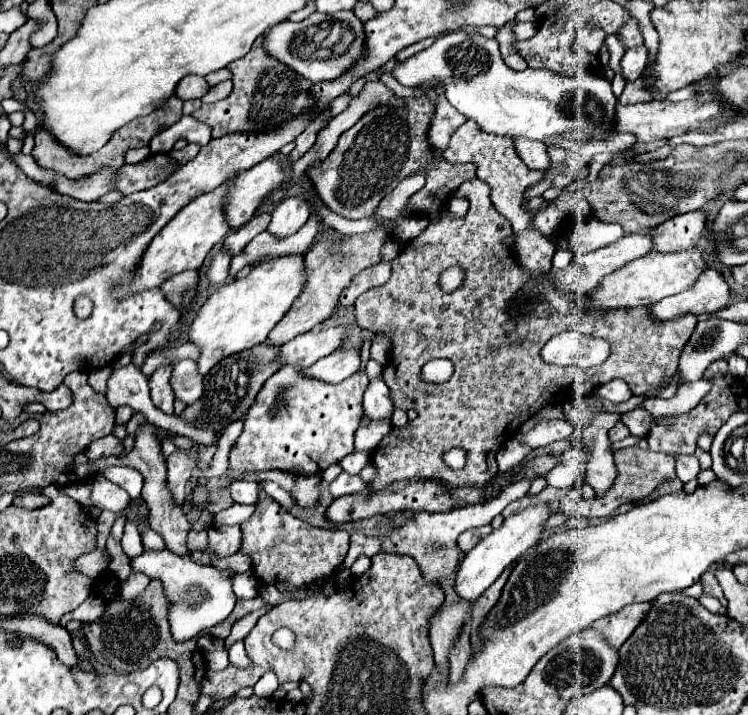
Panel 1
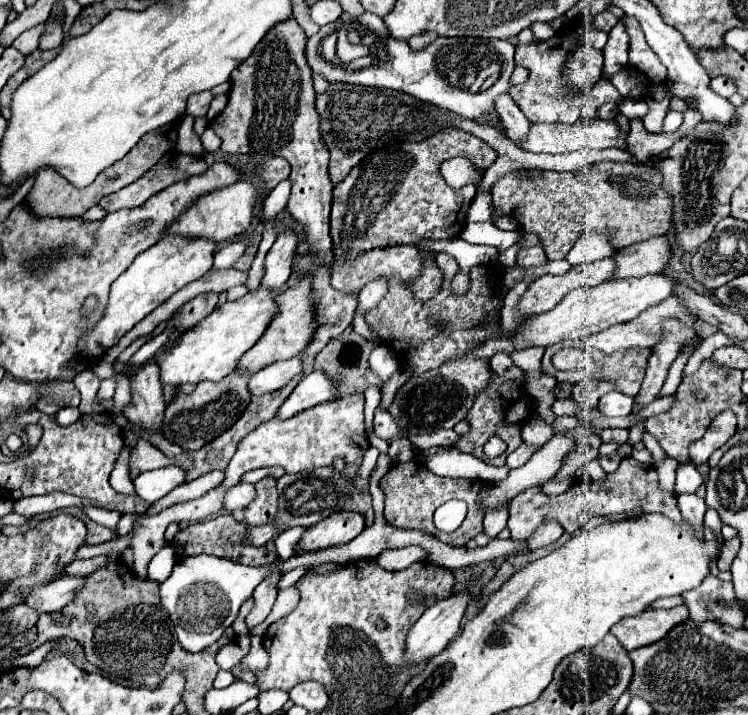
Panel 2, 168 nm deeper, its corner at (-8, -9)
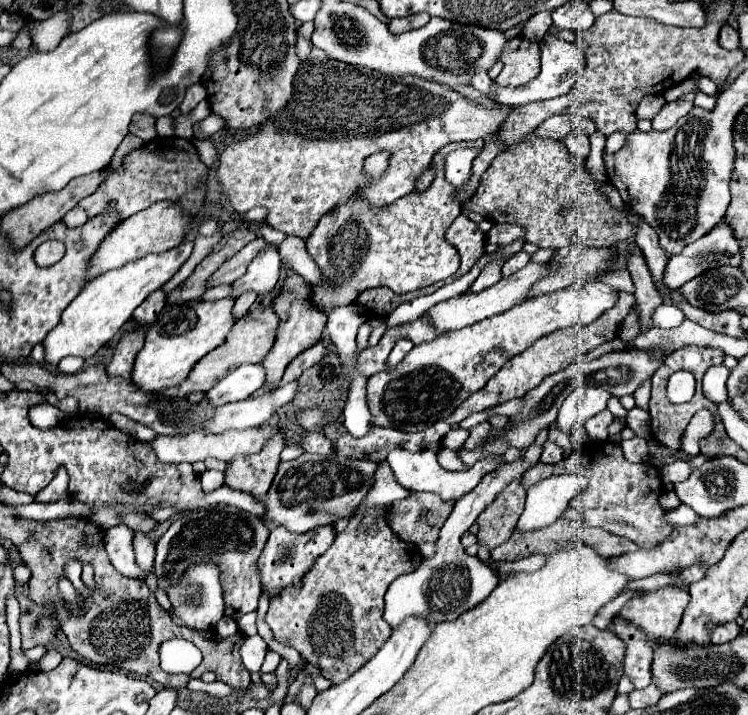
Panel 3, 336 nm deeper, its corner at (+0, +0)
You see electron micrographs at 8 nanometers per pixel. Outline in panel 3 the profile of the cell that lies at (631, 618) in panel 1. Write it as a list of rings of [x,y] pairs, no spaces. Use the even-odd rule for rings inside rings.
[[[661,588],[629,600],[621,608],[619,618],[651,638],[669,638],[677,632],[687,604],[687,592],[677,588]]]

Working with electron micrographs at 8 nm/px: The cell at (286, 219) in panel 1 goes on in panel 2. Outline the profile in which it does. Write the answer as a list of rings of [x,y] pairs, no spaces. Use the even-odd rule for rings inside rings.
[[[291,229],[283,231],[277,237],[265,257],[265,275],[261,279],[261,287],[269,291],[279,291],[287,283],[287,279],[291,277],[291,263],[295,257],[297,241],[299,239]]]

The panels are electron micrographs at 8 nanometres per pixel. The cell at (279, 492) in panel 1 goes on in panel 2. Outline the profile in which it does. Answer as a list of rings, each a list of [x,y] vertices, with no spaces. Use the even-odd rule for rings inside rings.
[[[293,527],[283,531],[275,540],[278,560],[284,561],[291,557],[299,549],[299,539],[301,539],[305,528]]]

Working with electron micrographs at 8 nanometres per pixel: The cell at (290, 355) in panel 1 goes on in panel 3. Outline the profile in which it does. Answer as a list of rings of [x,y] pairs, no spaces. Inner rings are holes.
[[[243,364],[223,380],[219,380],[209,392],[207,398],[215,406],[223,406],[227,402],[245,400],[255,390],[265,384],[265,368],[261,364]]]

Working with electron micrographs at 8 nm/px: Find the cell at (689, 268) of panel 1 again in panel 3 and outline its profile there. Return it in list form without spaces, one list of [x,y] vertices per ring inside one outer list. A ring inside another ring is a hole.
[[[605,282],[573,284],[569,288],[529,298],[497,318],[475,322],[461,330],[441,334],[433,342],[413,346],[413,350],[393,368],[367,380],[367,404],[375,426],[403,432],[421,432],[433,422],[451,416],[473,392],[493,378],[507,358],[521,354],[535,340],[559,328],[591,324],[619,300],[619,290]]]

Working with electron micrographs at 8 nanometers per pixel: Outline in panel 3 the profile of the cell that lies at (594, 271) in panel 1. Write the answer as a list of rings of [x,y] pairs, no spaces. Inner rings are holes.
[[[529,262],[525,268],[521,268],[519,272],[511,274],[509,278],[501,278],[495,286],[479,292],[479,294],[461,294],[461,296],[455,296],[451,300],[445,300],[445,302],[439,302],[435,304],[433,308],[429,308],[425,314],[431,318],[431,322],[437,326],[437,330],[441,332],[447,332],[447,330],[459,330],[459,328],[465,328],[465,326],[471,326],[479,320],[485,320],[485,318],[491,318],[491,316],[497,316],[497,314],[503,314],[507,312],[509,308],[521,304],[527,300],[527,294],[531,292],[533,284],[539,282],[541,278],[545,278],[547,274],[551,274],[555,270],[555,266],[551,262],[545,262],[545,264],[537,264],[537,262]]]

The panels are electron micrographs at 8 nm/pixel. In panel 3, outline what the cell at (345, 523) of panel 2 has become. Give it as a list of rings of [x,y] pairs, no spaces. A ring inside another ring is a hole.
[[[327,524],[315,530],[309,530],[305,534],[297,534],[297,532],[289,532],[281,526],[277,526],[269,540],[267,546],[259,558],[259,570],[261,570],[261,584],[263,590],[269,592],[269,596],[277,594],[279,590],[283,590],[285,586],[301,586],[301,578],[305,574],[305,570],[309,570],[309,566],[315,562],[315,558],[319,554],[323,554],[331,542],[335,540],[335,526]]]

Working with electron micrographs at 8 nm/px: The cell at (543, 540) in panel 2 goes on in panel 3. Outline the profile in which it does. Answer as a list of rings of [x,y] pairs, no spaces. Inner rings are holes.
[[[553,476],[537,482],[527,490],[525,512],[515,528],[537,530],[553,524],[569,508],[571,498],[585,490],[585,486],[585,476]]]

